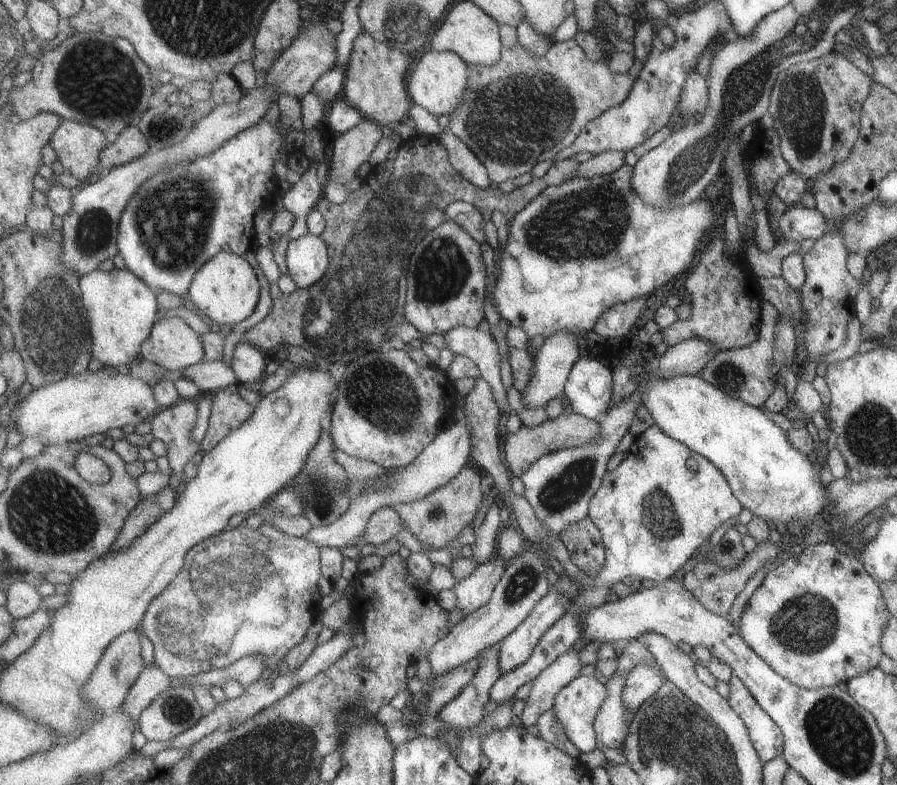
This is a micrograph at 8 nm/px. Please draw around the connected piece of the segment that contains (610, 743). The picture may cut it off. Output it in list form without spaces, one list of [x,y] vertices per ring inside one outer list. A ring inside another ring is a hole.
[[[611,675],[605,684],[607,696],[600,704],[593,721],[596,734],[596,748],[619,748],[627,731],[628,724],[635,711],[627,711],[623,708],[620,692],[625,678]]]

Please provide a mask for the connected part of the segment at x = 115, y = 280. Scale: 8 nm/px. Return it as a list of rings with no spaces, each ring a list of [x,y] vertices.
[[[127,267],[123,270],[96,270],[80,280],[94,340],[93,358],[103,366],[119,368],[141,357],[143,343],[152,335],[160,304],[157,292]]]

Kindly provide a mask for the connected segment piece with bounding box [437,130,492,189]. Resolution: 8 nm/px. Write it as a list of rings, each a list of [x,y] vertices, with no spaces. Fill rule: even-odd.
[[[449,130],[438,134],[437,138],[447,147],[451,162],[465,180],[483,189],[489,188],[492,180],[487,167],[463,140]]]

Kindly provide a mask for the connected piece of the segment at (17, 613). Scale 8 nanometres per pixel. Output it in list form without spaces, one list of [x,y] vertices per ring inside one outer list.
[[[12,580],[8,589],[8,604],[13,618],[23,619],[32,616],[39,608],[43,607],[43,595],[37,588],[25,580]]]

